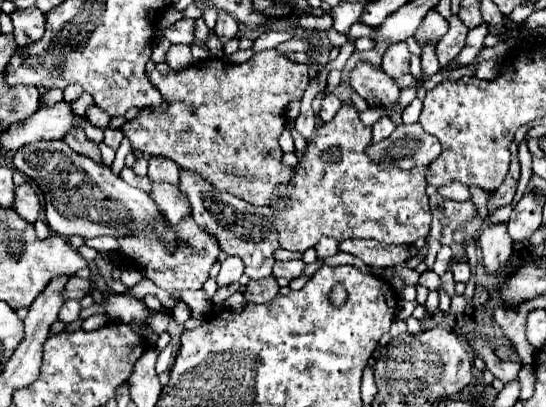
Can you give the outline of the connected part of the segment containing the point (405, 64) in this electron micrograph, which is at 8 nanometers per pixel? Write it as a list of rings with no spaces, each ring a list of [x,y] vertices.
[[[398,42],[396,46],[390,46],[384,56],[382,56],[382,70],[390,76],[396,78],[400,74],[406,74],[410,70],[410,50],[406,42]]]

